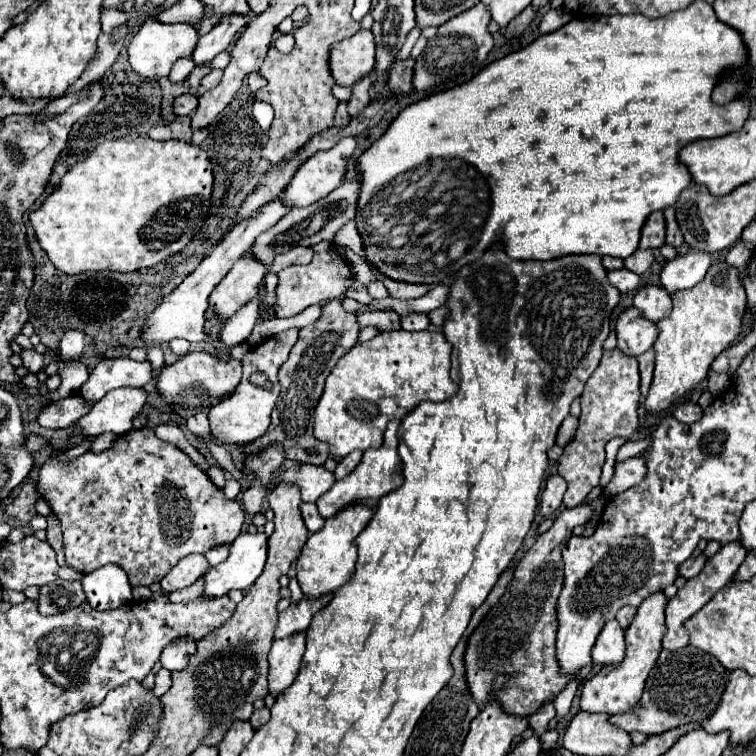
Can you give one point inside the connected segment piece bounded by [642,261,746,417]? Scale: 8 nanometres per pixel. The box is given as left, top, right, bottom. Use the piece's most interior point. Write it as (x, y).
(706, 319)

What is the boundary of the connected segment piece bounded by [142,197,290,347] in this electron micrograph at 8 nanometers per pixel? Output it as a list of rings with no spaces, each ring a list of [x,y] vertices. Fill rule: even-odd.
[[[274,197],[272,201],[268,201],[268,205],[264,205],[264,209],[260,209],[260,213],[252,213],[252,217],[248,217],[248,221],[240,221],[240,225],[234,225],[232,231],[218,241],[218,245],[202,259],[202,263],[190,275],[186,275],[186,279],[170,295],[166,295],[162,299],[162,303],[156,307],[156,311],[148,317],[148,323],[142,333],[144,343],[148,347],[154,347],[154,345],[170,343],[176,337],[182,337],[186,341],[204,341],[206,339],[204,313],[208,307],[210,293],[226,277],[228,269],[232,269],[232,265],[242,257],[242,253],[246,253],[250,249],[252,241],[260,233],[264,233],[264,229],[268,229],[276,221],[280,221],[280,217],[284,217],[286,213],[290,213],[290,209],[284,205],[282,197]]]

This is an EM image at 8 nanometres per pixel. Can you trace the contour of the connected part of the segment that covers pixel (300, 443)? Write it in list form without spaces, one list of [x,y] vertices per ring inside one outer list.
[[[338,297],[336,301],[328,301],[322,307],[320,319],[300,329],[300,337],[278,373],[280,397],[272,411],[272,423],[258,441],[250,443],[248,451],[260,451],[270,443],[282,443],[288,459],[296,459],[300,463],[314,463],[314,465],[322,465],[328,459],[330,455],[328,445],[324,445],[324,441],[318,441],[312,433],[314,409],[318,405],[318,399],[324,389],[324,381],[330,375],[332,367],[338,363],[338,359],[344,353],[348,353],[358,343],[358,333],[360,333],[358,315],[368,311],[368,305],[362,305],[360,311],[350,313],[342,307],[342,299],[344,297]]]

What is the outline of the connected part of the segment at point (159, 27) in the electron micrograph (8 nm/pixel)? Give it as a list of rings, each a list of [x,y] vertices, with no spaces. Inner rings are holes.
[[[148,19],[140,31],[132,37],[130,47],[128,47],[128,59],[130,65],[136,73],[140,73],[144,79],[162,79],[170,75],[172,65],[182,59],[182,57],[192,57],[194,47],[198,45],[200,33],[194,25],[184,25],[184,23],[174,23],[174,25],[166,25],[154,19]]]

